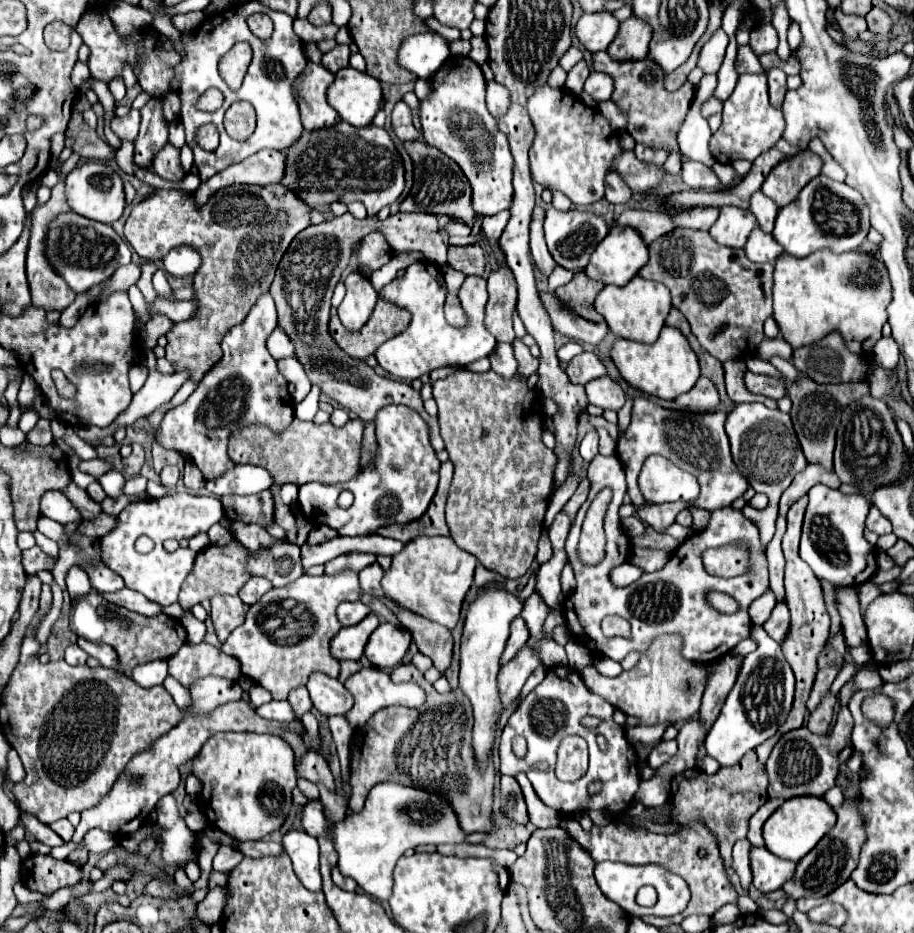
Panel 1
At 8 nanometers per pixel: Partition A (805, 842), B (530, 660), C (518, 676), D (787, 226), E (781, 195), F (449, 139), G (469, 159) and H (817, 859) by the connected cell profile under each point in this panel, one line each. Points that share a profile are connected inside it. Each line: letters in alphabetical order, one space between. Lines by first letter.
A
B C
D
E
F G
H

